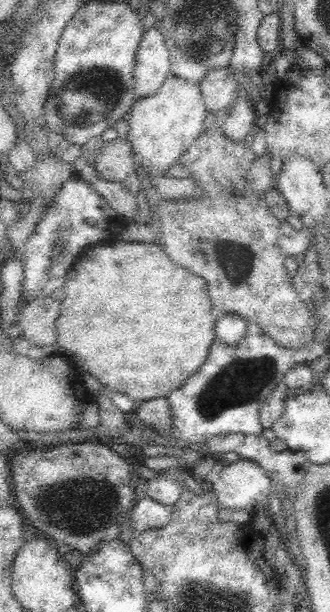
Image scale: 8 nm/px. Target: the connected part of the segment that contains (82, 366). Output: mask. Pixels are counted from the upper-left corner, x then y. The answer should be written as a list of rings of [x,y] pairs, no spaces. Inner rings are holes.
[[[117,238],[117,240],[105,240],[101,241],[101,244],[94,244],[88,251],[83,251],[75,261],[75,266],[71,268],[67,275],[67,280],[65,280],[63,292],[65,297],[61,300],[61,308],[56,322],[56,342],[61,347],[60,354],[65,355],[79,373],[90,374],[95,378],[99,378],[101,384],[111,386],[113,390],[117,390],[116,393],[123,392],[131,400],[142,402],[152,398],[169,396],[174,389],[180,388],[185,384],[207,361],[211,345],[216,340],[215,324],[217,314],[211,314],[214,306],[207,292],[205,279],[193,274],[189,269],[179,265],[179,263],[173,262],[157,242],[129,242]]]

